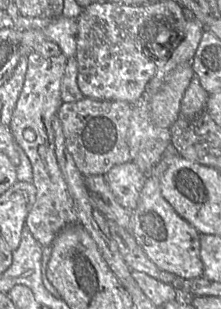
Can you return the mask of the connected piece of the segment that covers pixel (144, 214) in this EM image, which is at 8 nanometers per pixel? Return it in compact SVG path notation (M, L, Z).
M169 150L147 175L138 205L133 211L130 230L146 256L161 270L183 279L203 276L204 266L200 258L200 233L181 218L161 194L161 178L167 167L178 155Z

